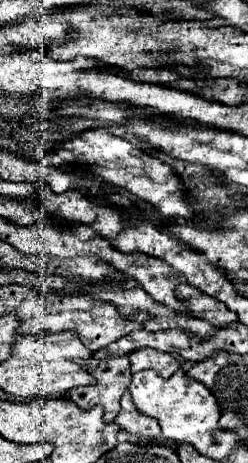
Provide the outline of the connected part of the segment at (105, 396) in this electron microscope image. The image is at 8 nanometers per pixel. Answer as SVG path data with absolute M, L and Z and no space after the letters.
M110 357L102 361L92 361L92 375L96 377L96 385L78 387L68 393L68 397L78 407L104 407L104 421L112 423L120 413L120 399L128 391L132 381L132 371L128 357Z

